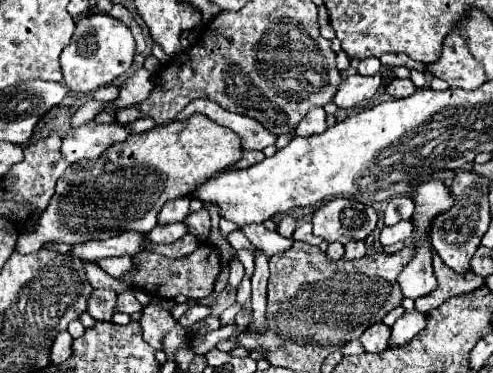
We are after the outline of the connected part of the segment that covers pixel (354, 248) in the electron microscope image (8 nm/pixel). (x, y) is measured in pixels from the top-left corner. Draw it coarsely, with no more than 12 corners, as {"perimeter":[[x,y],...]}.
{"perimeter":[[365,240],[345,244],[345,258],[361,258],[367,254]]}

